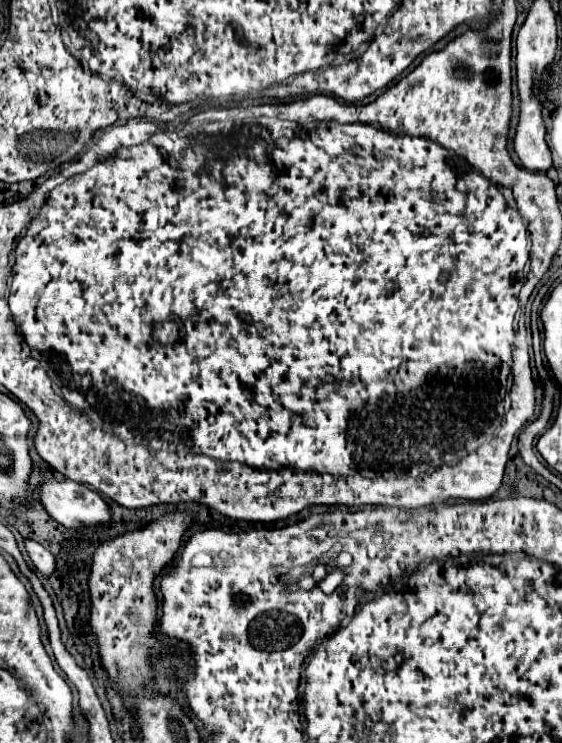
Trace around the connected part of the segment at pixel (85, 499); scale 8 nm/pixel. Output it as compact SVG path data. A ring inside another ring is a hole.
M47 480L41 484L41 502L51 518L65 528L109 526L111 508L87 486L73 480Z

